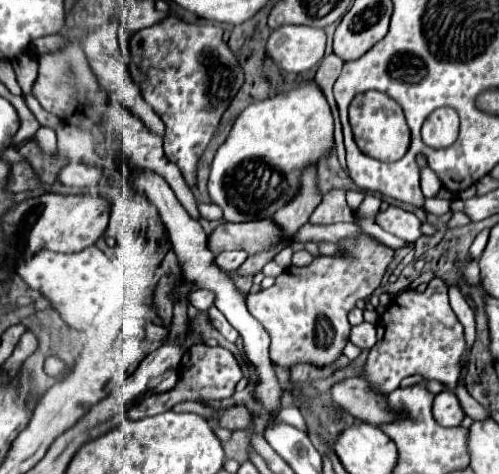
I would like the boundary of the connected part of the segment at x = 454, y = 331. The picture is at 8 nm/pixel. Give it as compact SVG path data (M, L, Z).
M431 279L425 293L403 291L393 301L403 301L403 309L389 307L379 318L377 343L369 351L361 377L381 395L395 391L409 375L421 375L427 381L437 380L453 390L467 361L467 353L463 325L449 305L447 285L441 279Z

